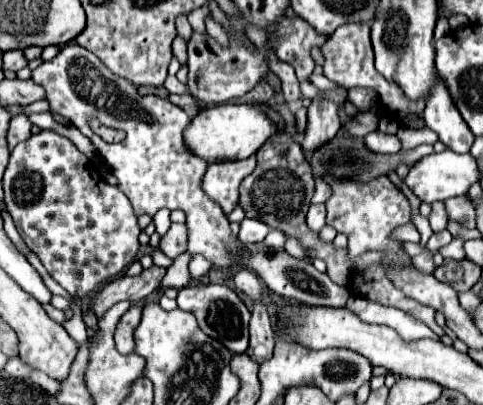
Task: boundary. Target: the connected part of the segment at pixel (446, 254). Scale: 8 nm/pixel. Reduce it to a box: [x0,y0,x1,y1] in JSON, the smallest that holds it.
[439,238,465,260]

